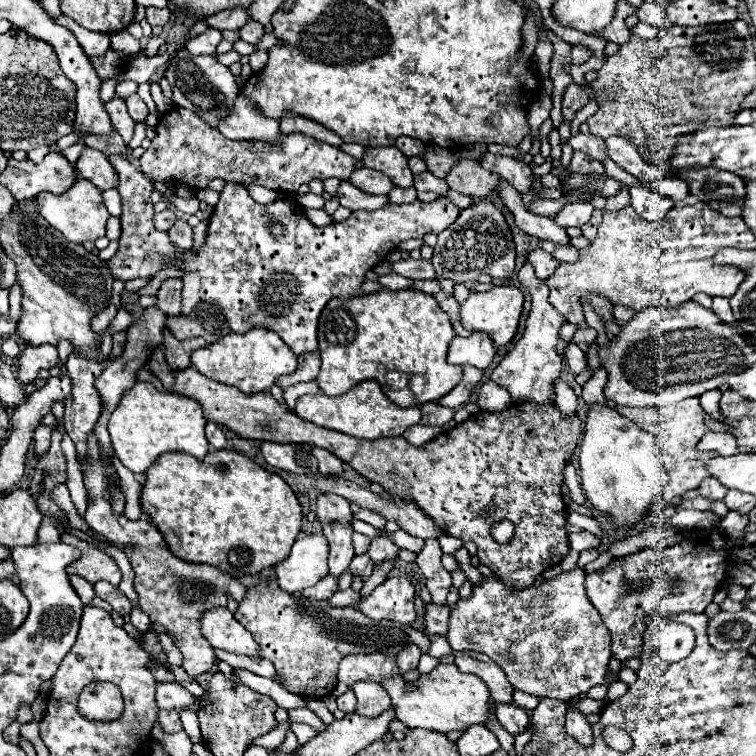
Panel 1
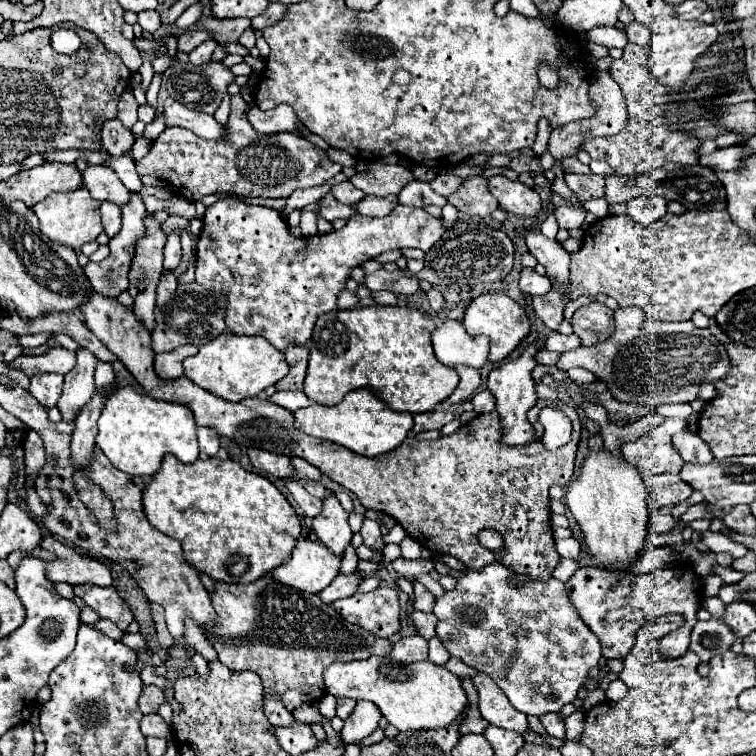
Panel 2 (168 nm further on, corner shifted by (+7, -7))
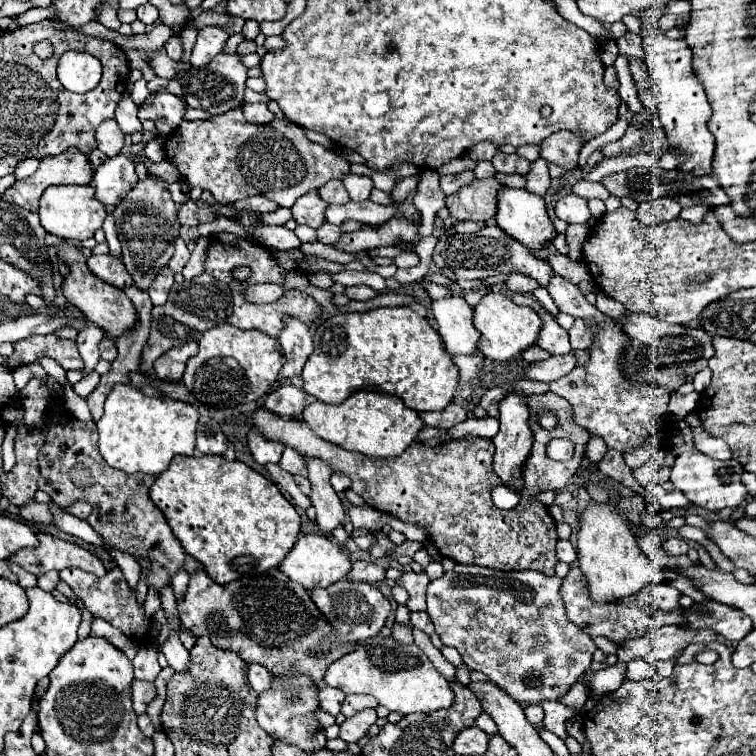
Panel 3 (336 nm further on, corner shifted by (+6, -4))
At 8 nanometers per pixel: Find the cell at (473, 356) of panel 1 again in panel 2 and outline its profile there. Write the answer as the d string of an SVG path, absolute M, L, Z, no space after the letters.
M444 320L432 332L432 344L436 358L446 366L466 364L482 368L488 360L488 338L466 334L460 320Z

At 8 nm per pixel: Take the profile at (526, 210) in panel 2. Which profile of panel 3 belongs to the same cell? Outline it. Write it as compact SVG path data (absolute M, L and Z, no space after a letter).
M501 187L501 193L497 193L497 225L507 233L511 235L513 239L517 239L519 243L523 243L525 247L529 247L531 251L541 251L545 249L551 239L557 235L549 215L547 215L547 209L545 209L545 201L541 195L535 195L527 189L515 189L515 187Z

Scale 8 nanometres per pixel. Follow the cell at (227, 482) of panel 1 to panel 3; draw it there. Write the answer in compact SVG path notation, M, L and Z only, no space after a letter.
M177 455L169 469L157 475L151 491L151 501L163 511L171 531L183 543L187 555L205 565L209 577L217 583L231 583L251 573L265 573L277 567L293 549L301 529L301 517L295 507L281 495L273 481L243 465L241 461L227 461L221 455L185 457Z

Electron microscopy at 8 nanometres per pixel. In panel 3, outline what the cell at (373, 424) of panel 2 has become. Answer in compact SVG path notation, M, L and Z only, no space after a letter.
M355 391L341 405L313 401L303 409L303 419L321 439L335 443L347 451L359 451L367 457L401 455L411 445L411 441L415 441L417 431L423 427L417 411L405 407L399 397L381 391Z

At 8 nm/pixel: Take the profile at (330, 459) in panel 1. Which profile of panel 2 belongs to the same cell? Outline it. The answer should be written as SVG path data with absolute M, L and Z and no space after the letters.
M292 458L292 466L294 466L294 476L298 480L318 480L320 478L320 470L302 458Z

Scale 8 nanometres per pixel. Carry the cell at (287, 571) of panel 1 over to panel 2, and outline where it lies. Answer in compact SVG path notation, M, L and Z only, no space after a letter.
M298 540L292 558L272 570L272 576L292 588L318 594L340 572L340 558L324 544L314 540Z

